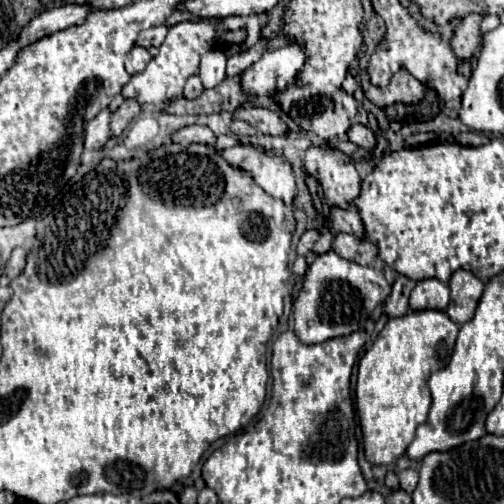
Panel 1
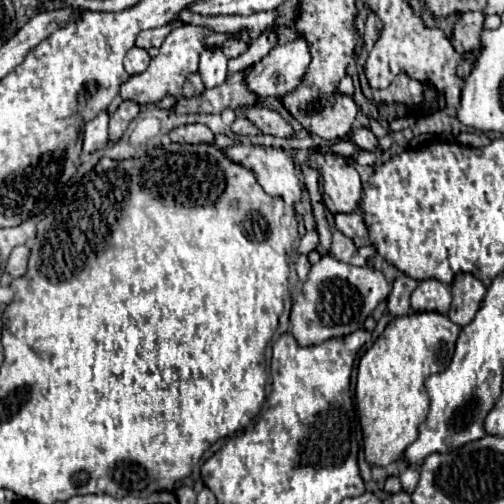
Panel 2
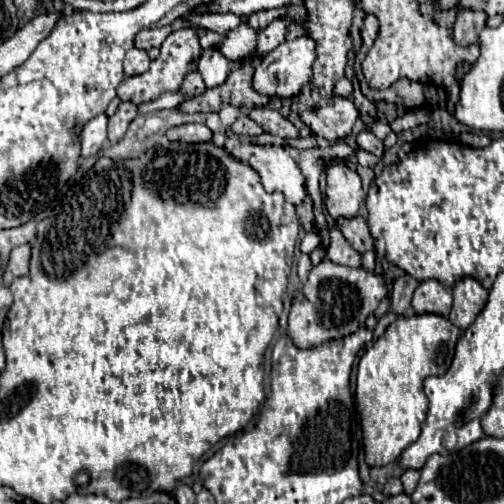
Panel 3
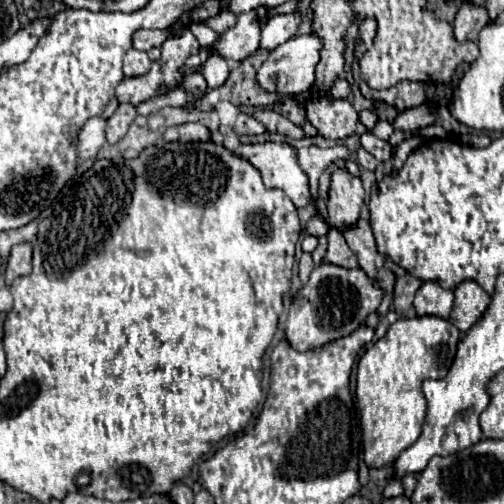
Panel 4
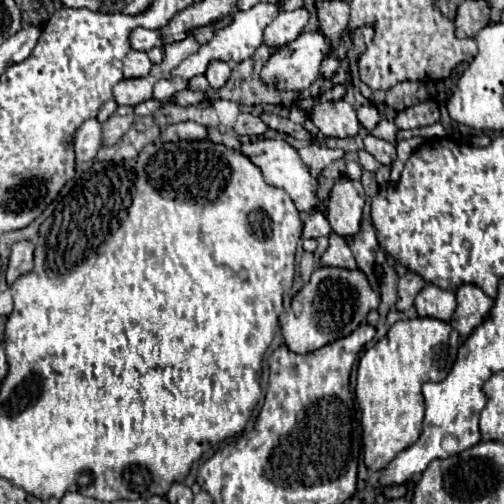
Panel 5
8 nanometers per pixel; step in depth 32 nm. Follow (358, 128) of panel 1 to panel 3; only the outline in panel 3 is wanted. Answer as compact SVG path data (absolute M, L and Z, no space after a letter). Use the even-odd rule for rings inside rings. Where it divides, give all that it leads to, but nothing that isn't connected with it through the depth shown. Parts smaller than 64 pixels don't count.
M362 130L362 132L356 136L356 144L358 144L360 148L364 148L364 150L376 154L378 158L382 158L382 154L386 152L382 140L378 140L370 130Z

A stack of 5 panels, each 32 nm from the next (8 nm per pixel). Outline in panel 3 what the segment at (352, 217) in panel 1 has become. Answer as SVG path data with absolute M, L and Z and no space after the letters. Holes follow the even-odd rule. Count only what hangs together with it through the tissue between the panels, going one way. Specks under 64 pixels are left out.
M360 214L354 216L352 220L338 220L336 228L340 228L340 232L346 236L346 240L350 240L350 244L364 254L364 268L376 274L382 274L382 268L376 262L376 254L374 254L374 242L366 224L366 218L362 218Z

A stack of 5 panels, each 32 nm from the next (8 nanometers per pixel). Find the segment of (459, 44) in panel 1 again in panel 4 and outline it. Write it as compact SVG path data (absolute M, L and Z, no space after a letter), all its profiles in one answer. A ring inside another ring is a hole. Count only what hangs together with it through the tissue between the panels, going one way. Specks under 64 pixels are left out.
M464 4L458 14L456 14L456 20L454 20L454 36L456 40L460 42L466 42L466 40L476 40L478 32L490 22L490 16L484 8L476 8L476 6L470 6L470 4Z

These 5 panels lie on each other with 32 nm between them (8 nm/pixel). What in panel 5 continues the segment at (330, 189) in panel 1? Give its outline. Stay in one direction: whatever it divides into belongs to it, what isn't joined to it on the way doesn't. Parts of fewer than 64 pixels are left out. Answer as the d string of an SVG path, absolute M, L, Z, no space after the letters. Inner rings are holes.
M344 174L334 182L328 200L328 222L336 234L346 238L360 230L364 200L364 188L360 180L350 180Z

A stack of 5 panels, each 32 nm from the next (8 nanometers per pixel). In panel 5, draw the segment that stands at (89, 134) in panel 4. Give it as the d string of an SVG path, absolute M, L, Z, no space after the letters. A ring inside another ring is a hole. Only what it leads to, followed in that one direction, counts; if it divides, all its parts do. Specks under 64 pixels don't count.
M98 118L86 120L78 130L76 130L76 140L74 140L74 150L76 150L76 160L94 160L98 148L102 146L102 122Z

